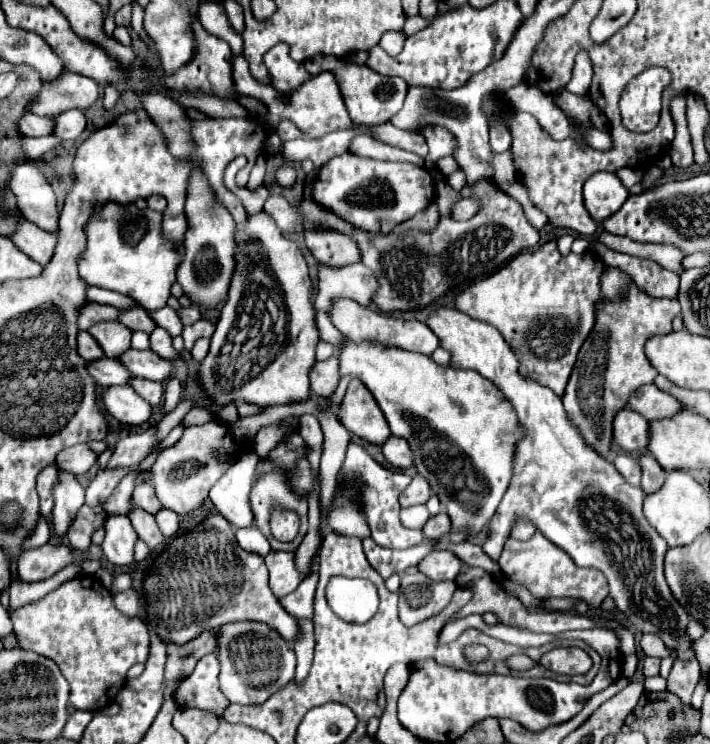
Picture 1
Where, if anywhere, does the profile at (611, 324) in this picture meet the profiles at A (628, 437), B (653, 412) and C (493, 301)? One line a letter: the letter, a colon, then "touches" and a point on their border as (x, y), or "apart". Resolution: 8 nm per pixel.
A: touches (613, 426)
B: touches (636, 390)
C: touches (590, 330)

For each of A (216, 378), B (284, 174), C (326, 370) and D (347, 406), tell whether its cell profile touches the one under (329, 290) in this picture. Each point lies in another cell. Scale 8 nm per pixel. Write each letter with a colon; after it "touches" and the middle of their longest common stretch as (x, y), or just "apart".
A: touches (313, 297)
B: apart
C: apart
D: apart

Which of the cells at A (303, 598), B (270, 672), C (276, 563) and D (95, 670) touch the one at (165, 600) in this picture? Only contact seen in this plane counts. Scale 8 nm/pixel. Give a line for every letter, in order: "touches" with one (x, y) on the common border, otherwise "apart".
A: touches (286, 610)
B: touches (261, 622)
C: touches (267, 580)
D: touches (147, 624)

